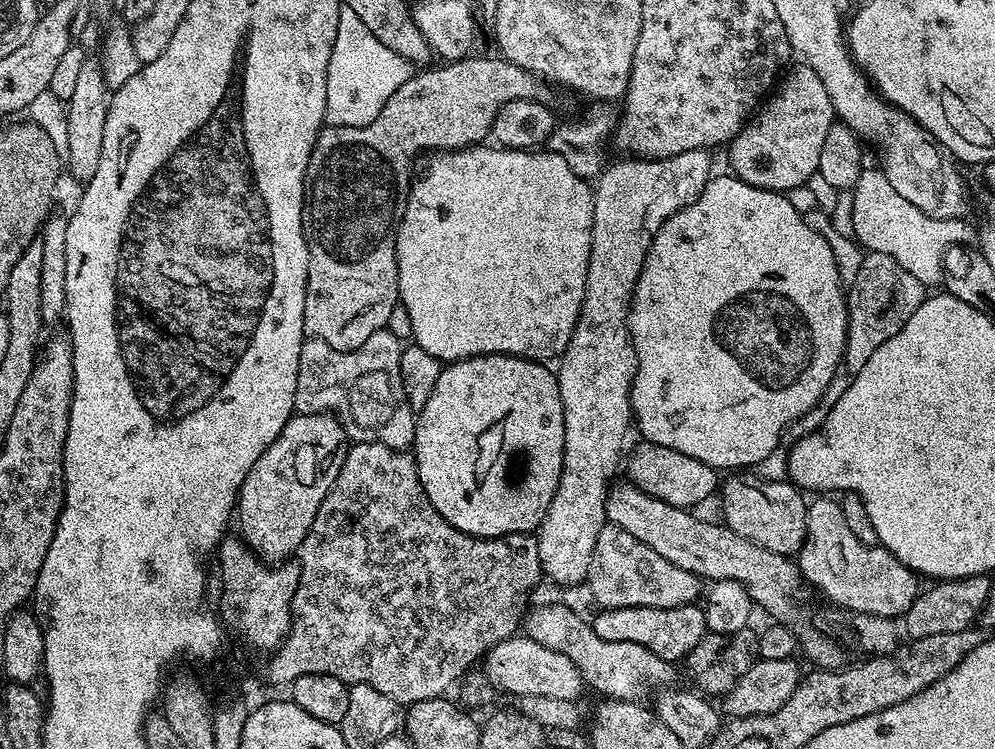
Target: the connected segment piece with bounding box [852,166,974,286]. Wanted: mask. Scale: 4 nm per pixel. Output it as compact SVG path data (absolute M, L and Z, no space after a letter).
M865 167L852 192L853 237L860 247L868 252L888 254L925 286L943 281L944 255L948 248L968 244L971 236L973 239L974 228L967 224L967 219L930 218L930 214L922 214L918 206L906 202L906 198L890 186L890 178L886 178L879 167Z

